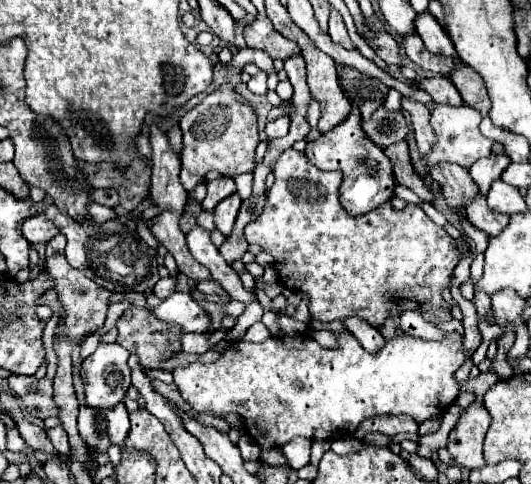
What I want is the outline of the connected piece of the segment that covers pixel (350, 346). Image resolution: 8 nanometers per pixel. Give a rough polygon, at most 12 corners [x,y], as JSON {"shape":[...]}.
{"shape":[[464,337],[240,339],[172,375],[260,447],[438,419]]}

